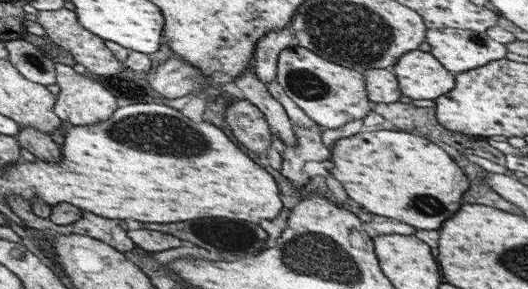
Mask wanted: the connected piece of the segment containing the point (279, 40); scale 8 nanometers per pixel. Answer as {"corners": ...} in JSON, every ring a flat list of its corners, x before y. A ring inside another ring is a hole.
{"corners":[[282,28,276,31,267,31,260,38,253,51,254,66,257,78,266,85,276,80,277,61,279,53,294,43,290,29]]}

